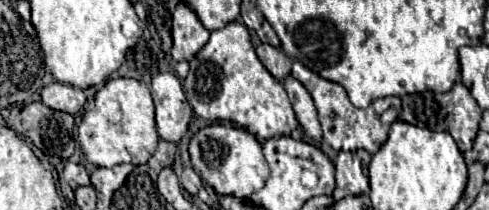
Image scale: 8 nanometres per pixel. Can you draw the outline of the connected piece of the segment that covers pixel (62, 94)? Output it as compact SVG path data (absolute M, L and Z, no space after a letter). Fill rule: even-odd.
M52 82L48 86L42 88L40 92L42 104L46 104L52 110L62 110L68 114L76 114L82 110L86 96L80 88L74 88L70 84L60 84L60 82Z

